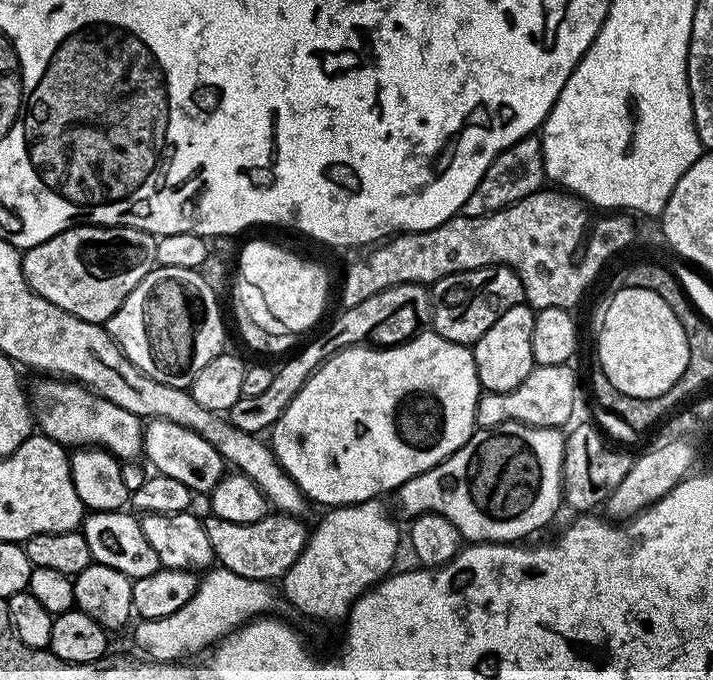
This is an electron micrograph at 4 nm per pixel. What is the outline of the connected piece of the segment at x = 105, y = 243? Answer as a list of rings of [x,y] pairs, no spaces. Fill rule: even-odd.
[[[98,224],[73,226],[23,253],[24,277],[36,293],[46,298],[46,302],[54,302],[54,306],[86,322],[103,325],[115,314],[118,306],[122,306],[130,290],[134,290],[134,286],[138,286],[138,282],[142,282],[142,278],[157,267],[156,242],[157,237],[151,236],[146,230],[101,228]]]

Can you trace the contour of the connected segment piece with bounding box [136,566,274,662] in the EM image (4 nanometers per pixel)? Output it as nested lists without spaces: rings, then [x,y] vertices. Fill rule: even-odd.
[[[223,566],[207,571],[202,577],[196,592],[182,609],[176,610],[167,618],[143,620],[137,623],[136,642],[147,653],[151,661],[173,662],[181,659],[180,654],[194,652],[202,648],[207,649],[222,640],[224,636],[236,631],[244,623],[252,619],[267,615],[274,604],[274,596],[270,590],[271,585],[267,581],[244,578],[234,574]]]

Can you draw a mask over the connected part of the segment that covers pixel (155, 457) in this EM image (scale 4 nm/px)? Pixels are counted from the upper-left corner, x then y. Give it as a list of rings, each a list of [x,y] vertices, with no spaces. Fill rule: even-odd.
[[[148,420],[144,424],[143,455],[148,456],[147,463],[152,463],[159,475],[178,478],[178,482],[184,483],[193,494],[211,494],[214,486],[218,486],[218,482],[226,475],[226,462],[218,450],[214,450],[214,446],[210,446],[202,434],[194,434],[194,430],[178,426],[178,422]]]

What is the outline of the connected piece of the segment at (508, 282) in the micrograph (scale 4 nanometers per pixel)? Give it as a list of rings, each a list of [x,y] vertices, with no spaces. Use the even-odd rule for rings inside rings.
[[[501,264],[466,270],[437,280],[430,288],[431,331],[455,344],[474,346],[514,306],[525,303],[522,282],[513,268]]]

